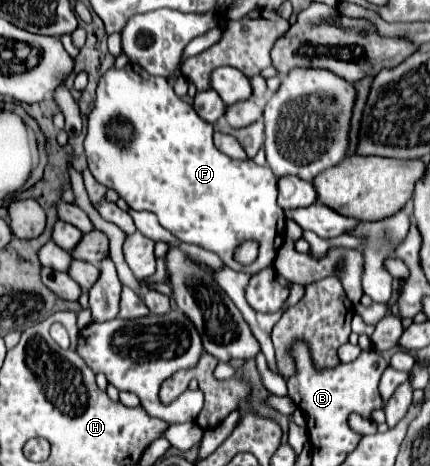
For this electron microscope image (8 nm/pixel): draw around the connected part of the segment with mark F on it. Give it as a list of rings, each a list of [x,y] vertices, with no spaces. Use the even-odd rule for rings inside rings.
[[[138,64],[122,70],[110,68],[98,82],[94,108],[86,120],[84,150],[88,168],[98,182],[112,188],[124,198],[132,210],[148,210],[158,216],[158,222],[170,230],[178,240],[198,244],[216,252],[228,268],[256,274],[272,266],[278,248],[284,244],[286,216],[278,206],[278,180],[268,166],[256,166],[252,160],[242,162],[222,154],[212,142],[214,126],[198,116],[192,104],[184,102],[172,90],[172,84],[162,76],[150,76]],[[240,240],[258,240],[260,252],[250,266],[234,262],[232,252]]]

